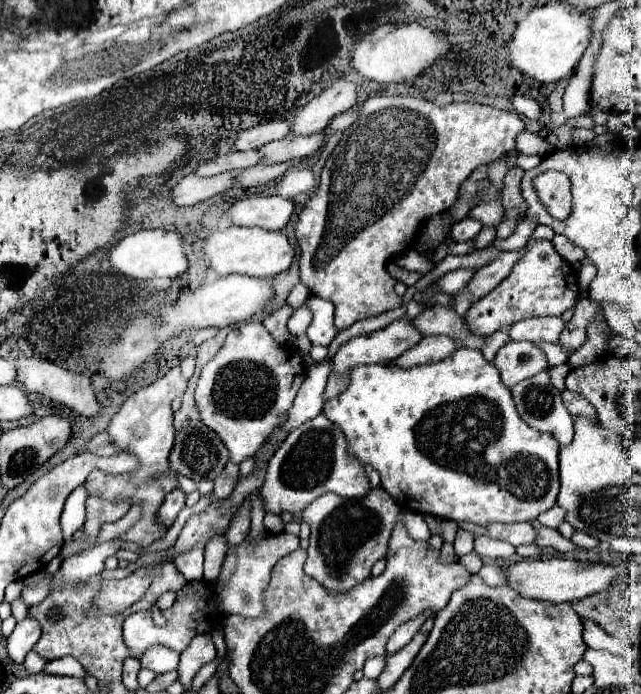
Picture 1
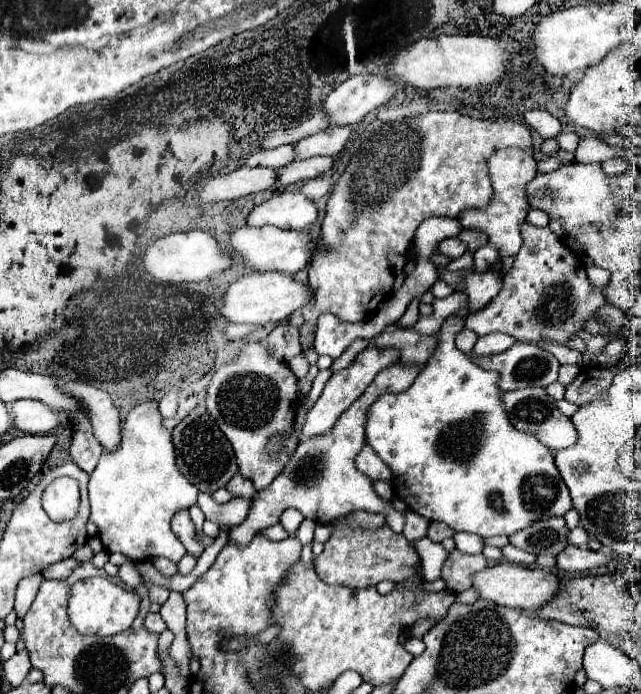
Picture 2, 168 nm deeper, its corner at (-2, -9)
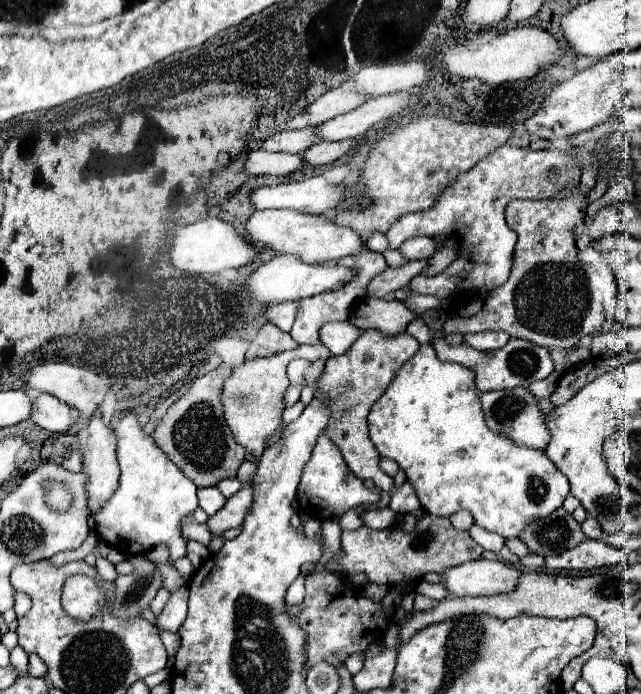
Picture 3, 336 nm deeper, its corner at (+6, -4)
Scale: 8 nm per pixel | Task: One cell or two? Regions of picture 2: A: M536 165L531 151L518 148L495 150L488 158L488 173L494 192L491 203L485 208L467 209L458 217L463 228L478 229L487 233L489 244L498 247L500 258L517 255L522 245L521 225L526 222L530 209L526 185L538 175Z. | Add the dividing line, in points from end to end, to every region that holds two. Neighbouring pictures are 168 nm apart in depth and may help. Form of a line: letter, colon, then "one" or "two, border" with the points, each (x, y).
A: one

